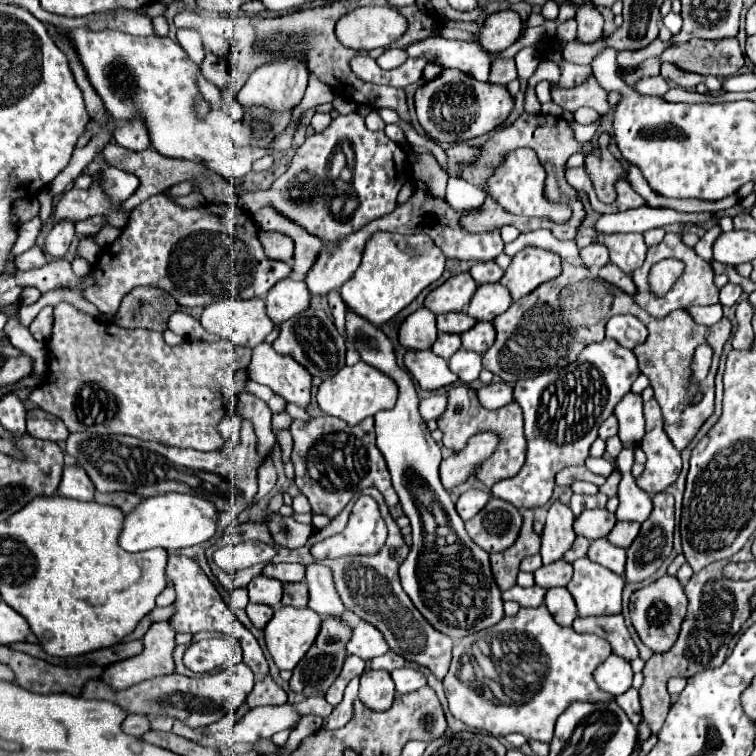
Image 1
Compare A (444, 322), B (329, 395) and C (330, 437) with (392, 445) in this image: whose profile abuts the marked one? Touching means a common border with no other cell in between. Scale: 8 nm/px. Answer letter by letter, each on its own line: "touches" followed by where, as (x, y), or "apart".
A: apart
B: touches (387, 376)
C: touches (385, 460)

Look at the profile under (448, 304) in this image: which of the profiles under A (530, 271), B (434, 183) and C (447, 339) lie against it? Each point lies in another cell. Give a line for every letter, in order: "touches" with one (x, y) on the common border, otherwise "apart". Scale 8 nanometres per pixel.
A: apart
B: apart
C: apart

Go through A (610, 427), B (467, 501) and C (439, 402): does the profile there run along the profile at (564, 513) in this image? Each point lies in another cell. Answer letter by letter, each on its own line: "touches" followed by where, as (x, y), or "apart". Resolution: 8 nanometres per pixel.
A: apart
B: apart
C: apart

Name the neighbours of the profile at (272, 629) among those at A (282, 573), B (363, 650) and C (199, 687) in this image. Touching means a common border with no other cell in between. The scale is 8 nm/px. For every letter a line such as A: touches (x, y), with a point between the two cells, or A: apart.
A: apart
B: apart
C: apart

